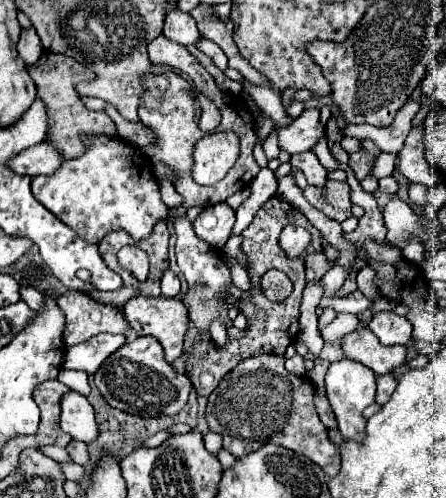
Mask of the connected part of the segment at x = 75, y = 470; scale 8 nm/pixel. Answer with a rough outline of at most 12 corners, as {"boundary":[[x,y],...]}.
{"boundary":[[61,464],[67,480],[83,482],[85,468],[75,464]]}

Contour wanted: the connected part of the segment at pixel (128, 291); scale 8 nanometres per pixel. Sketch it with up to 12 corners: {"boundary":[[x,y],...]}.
{"boundary":[[119,288],[115,292],[87,290],[87,296],[97,302],[121,308],[135,288]]}

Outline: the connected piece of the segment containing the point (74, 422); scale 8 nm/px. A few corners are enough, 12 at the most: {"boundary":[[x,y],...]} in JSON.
{"boundary":[[79,392],[61,400],[61,428],[79,442],[99,436],[95,410]]}

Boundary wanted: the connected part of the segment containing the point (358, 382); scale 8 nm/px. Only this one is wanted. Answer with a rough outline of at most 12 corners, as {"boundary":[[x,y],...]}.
{"boundary":[[349,358],[325,374],[327,398],[345,440],[365,440],[361,412],[377,376]]}

